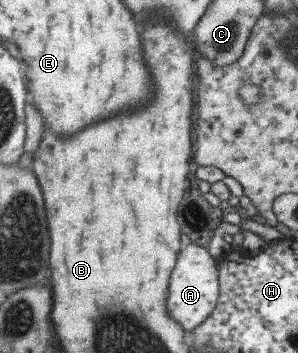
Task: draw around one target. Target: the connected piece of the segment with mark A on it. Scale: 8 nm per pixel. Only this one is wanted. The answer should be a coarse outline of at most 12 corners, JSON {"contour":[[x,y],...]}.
{"contour":[[189,243],[167,284],[166,312],[190,333],[214,310],[217,259]]}

